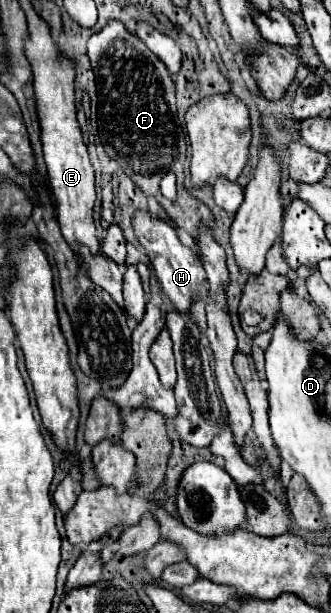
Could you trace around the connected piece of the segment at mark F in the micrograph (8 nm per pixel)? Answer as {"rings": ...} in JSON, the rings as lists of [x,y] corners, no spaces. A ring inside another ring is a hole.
{"rings":[[[109,21],[101,31],[93,33],[87,43],[87,55],[97,83],[97,109],[99,109],[99,137],[111,159],[121,163],[129,179],[133,179],[145,195],[151,195],[165,207],[167,215],[187,231],[197,237],[197,225],[213,223],[213,213],[209,207],[185,191],[185,133],[177,119],[175,107],[175,83],[163,61],[155,57],[139,41],[135,33],[129,33],[121,21]],[[167,171],[177,175],[177,199],[169,201],[159,191],[159,181]]]}

